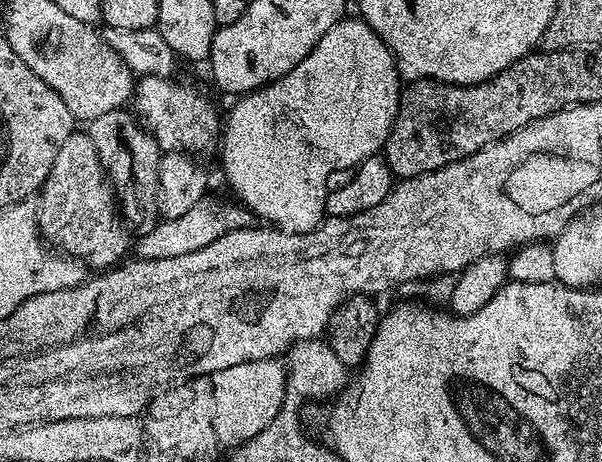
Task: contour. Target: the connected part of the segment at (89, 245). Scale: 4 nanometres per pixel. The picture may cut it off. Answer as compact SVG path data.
M86 132L71 133L69 139L65 139L61 151L57 151L57 159L53 159L53 167L45 179L41 196L37 201L40 237L48 246L62 251L68 257L85 259L90 268L92 265L92 270L106 271L118 266L128 256L126 253L127 251L129 253L129 243L127 247L127 233L123 230L118 215L115 214L115 205L111 202L111 192L113 192L113 186L107 174L104 173L103 164L99 161L99 153L88 139Z

